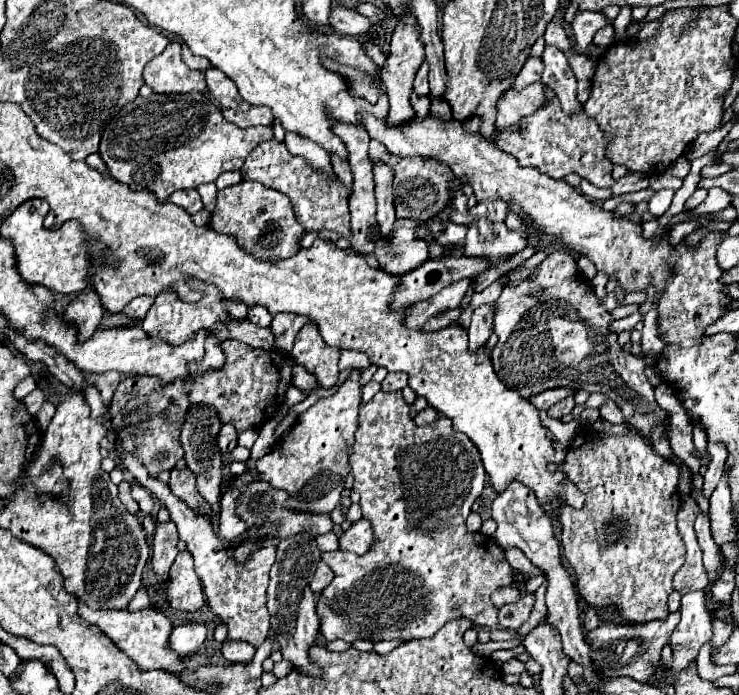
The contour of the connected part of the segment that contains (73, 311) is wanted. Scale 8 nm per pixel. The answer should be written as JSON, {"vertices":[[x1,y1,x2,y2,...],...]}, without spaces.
{"vertices":[[93,288,77,294,77,298,67,306,63,314,65,324,73,322,73,328,77,328,77,336,81,336,81,340,89,340,89,336,93,336,93,332,99,328,101,316,103,306]]}

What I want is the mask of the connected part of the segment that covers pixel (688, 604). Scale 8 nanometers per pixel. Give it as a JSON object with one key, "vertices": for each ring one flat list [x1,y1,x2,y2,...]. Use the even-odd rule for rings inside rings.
{"vertices":[[689,592,681,598,681,622,671,636,671,670,681,672,697,658,699,648,711,640,711,616,705,608,705,592]]}

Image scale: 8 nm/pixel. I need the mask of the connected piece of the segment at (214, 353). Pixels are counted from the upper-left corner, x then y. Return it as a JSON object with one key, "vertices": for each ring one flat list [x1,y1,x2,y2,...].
{"vertices":[[193,280,191,282,193,288,197,290,203,290,205,298,199,300,199,302,193,302,193,304,187,304,183,300,179,300,173,292,163,292,155,298,155,304,151,306,151,310,147,312,141,328,147,332,147,336,155,338,155,340,165,340,167,344,173,344,173,346,179,346,183,344,183,340,195,336,199,330,205,330,211,338,205,340,205,356,199,364,191,364,189,372,191,376,201,376,205,374,207,370,217,370,217,368,223,368,225,366,225,354,221,350,221,342,229,340,229,328,227,328,227,322,229,322,229,312,225,308,225,298,221,296,221,292,217,292,217,288,213,288,211,284,203,284,203,282,197,282]]}

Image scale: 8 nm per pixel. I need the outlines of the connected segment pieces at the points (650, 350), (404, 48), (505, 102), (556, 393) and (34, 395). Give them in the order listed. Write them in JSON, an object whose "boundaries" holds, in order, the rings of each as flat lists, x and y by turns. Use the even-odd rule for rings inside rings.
{"boundaries":[[[655,314,645,316,641,348,645,354,657,354,661,348,665,348,665,344,661,344,661,338,657,338,657,334,655,334]],[[407,14,405,18,397,20,397,28,391,36,391,50,389,50,385,66,381,68,381,78,387,86,387,96,389,96,389,102,391,102,391,110,389,110,389,122,391,124,403,124,413,116,409,96,413,92,415,72,417,72,417,68,421,66,423,60,425,60,425,50,423,50,423,44,419,42,419,28,415,24,415,18,411,14]],[[535,82,523,90,507,88,497,102,497,128,513,128,523,116,533,114,545,102,543,82]],[[553,388,553,390,545,390,545,392,529,398,529,400,531,400,531,404,533,404,537,410,549,410,553,404,557,404,559,400,563,400,563,398,569,396,571,392,573,392,573,390,569,390,569,388]],[[33,390,31,394,27,394,27,396,23,398,23,404,25,404,25,408,29,410,29,414,37,414,39,408,41,408,41,404,43,404,43,400,45,400,43,392,41,392,41,390]]]}

